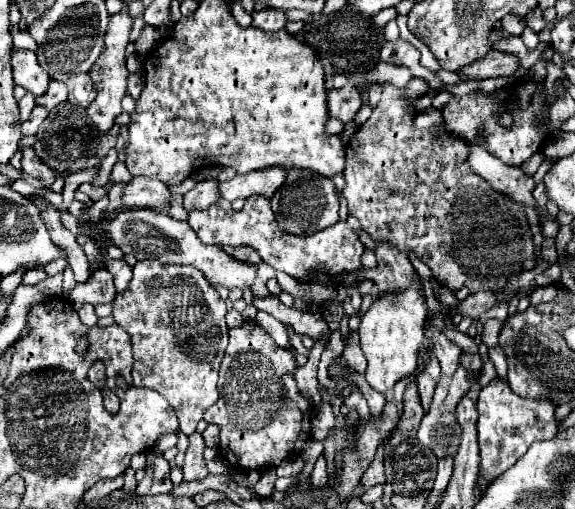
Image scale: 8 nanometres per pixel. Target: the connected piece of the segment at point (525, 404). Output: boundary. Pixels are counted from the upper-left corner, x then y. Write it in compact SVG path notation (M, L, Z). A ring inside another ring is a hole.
M494 378L486 388L480 390L476 410L478 410L478 444L480 444L480 490L484 490L498 474L508 470L530 448L534 440L554 438L558 434L558 420L554 418L554 404L550 404L550 400L520 398L510 390L508 382L498 378Z

